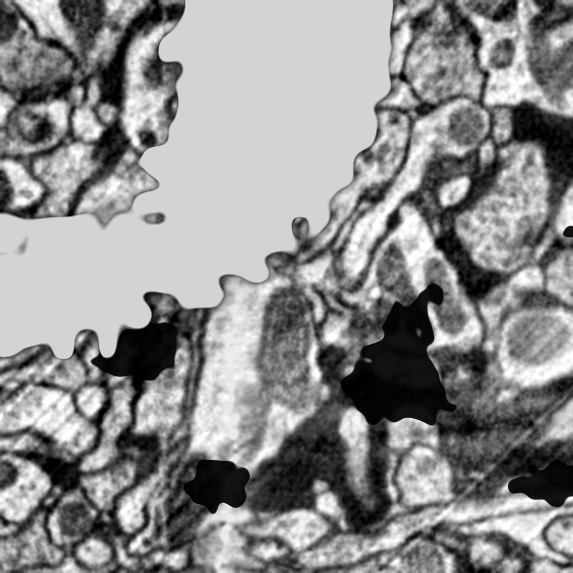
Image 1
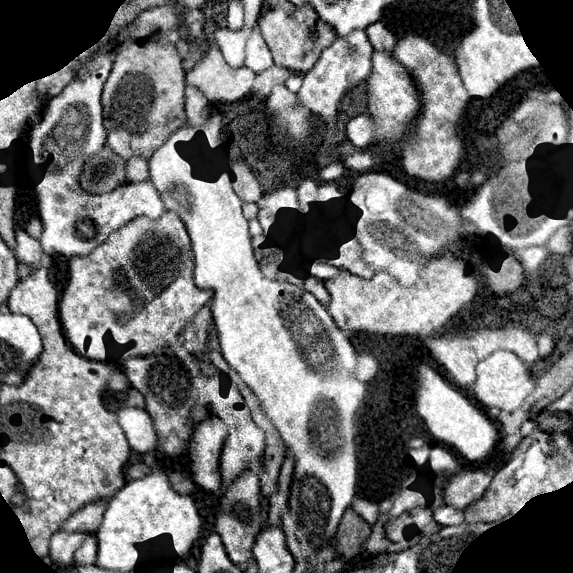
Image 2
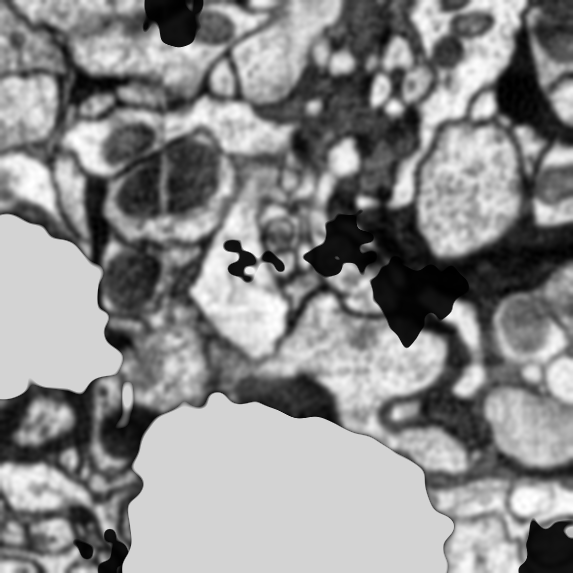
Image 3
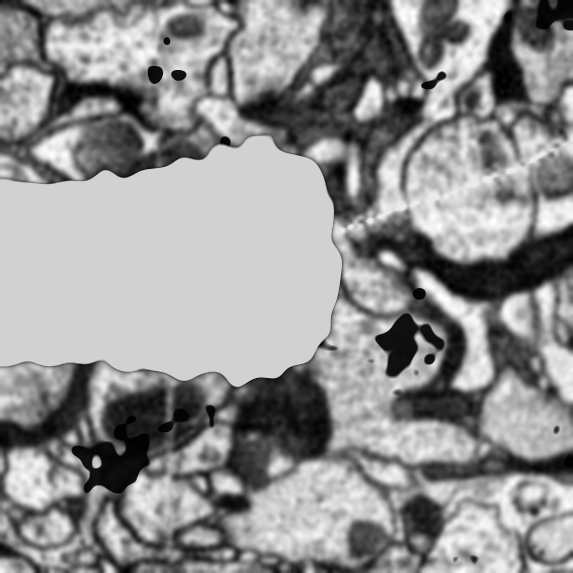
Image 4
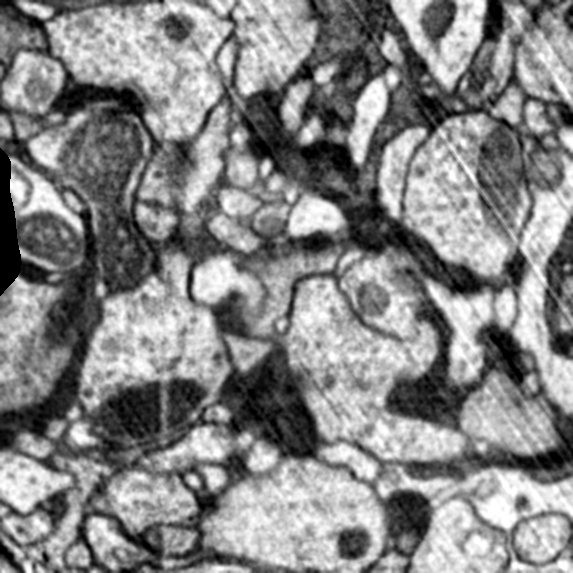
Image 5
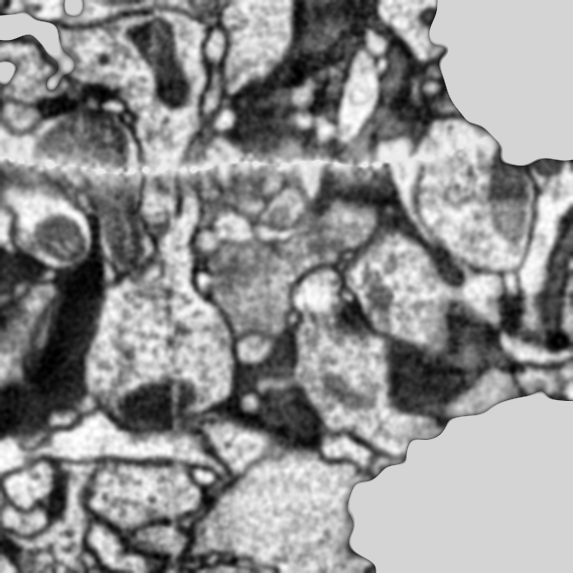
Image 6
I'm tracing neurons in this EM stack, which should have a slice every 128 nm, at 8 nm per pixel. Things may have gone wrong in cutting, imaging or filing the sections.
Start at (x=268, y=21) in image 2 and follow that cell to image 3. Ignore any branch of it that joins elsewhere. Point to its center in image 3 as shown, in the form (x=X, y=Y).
(x=422, y=76)

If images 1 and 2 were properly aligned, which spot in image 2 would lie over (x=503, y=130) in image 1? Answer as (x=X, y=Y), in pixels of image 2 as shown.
(x=388, y=45)

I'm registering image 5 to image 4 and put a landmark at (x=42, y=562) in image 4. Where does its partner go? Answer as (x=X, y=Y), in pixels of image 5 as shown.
(x=36, y=565)

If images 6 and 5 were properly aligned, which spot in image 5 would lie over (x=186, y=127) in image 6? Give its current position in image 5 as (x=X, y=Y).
(x=196, y=126)

